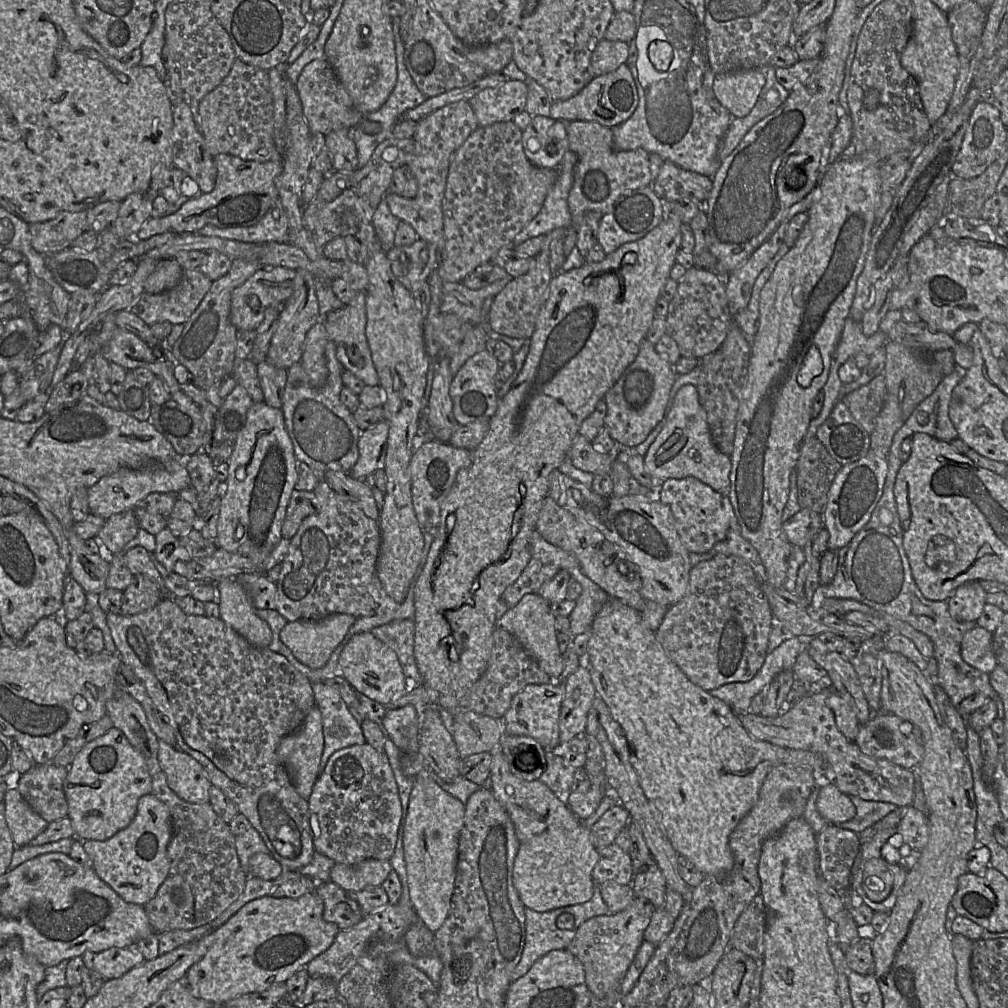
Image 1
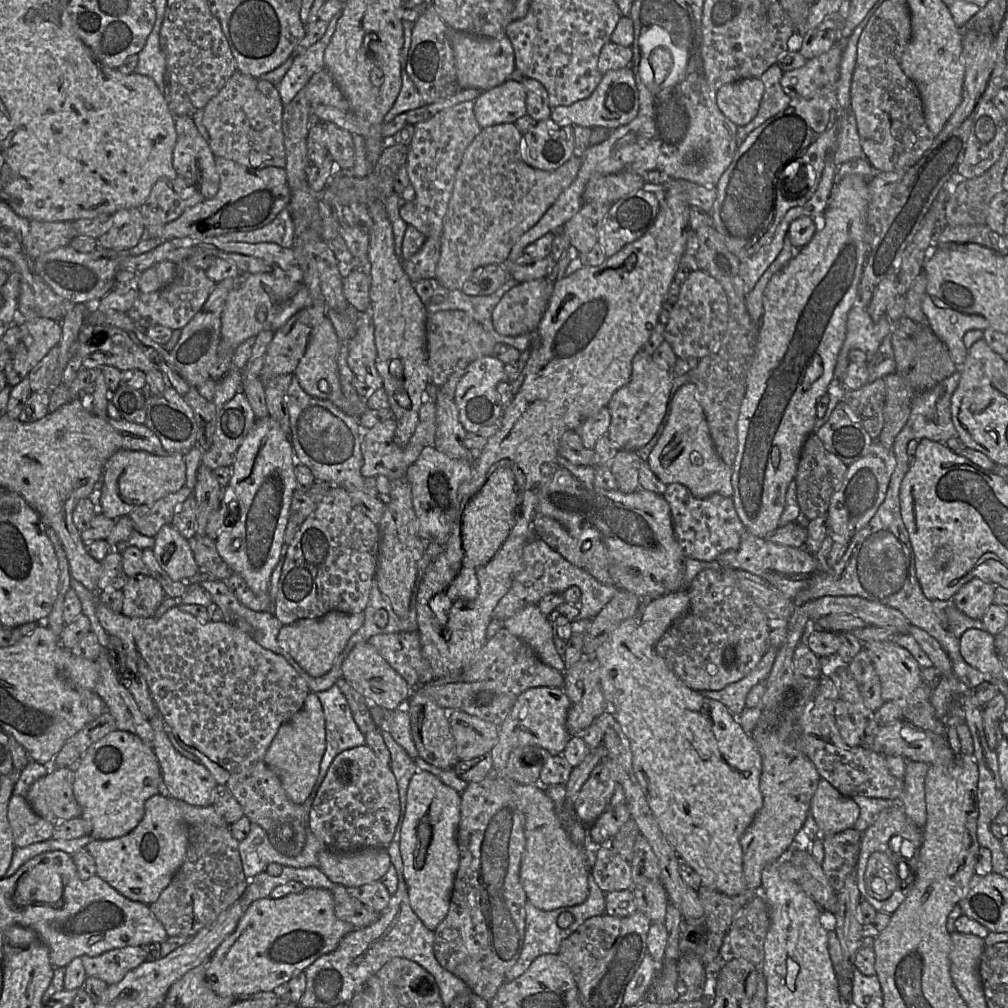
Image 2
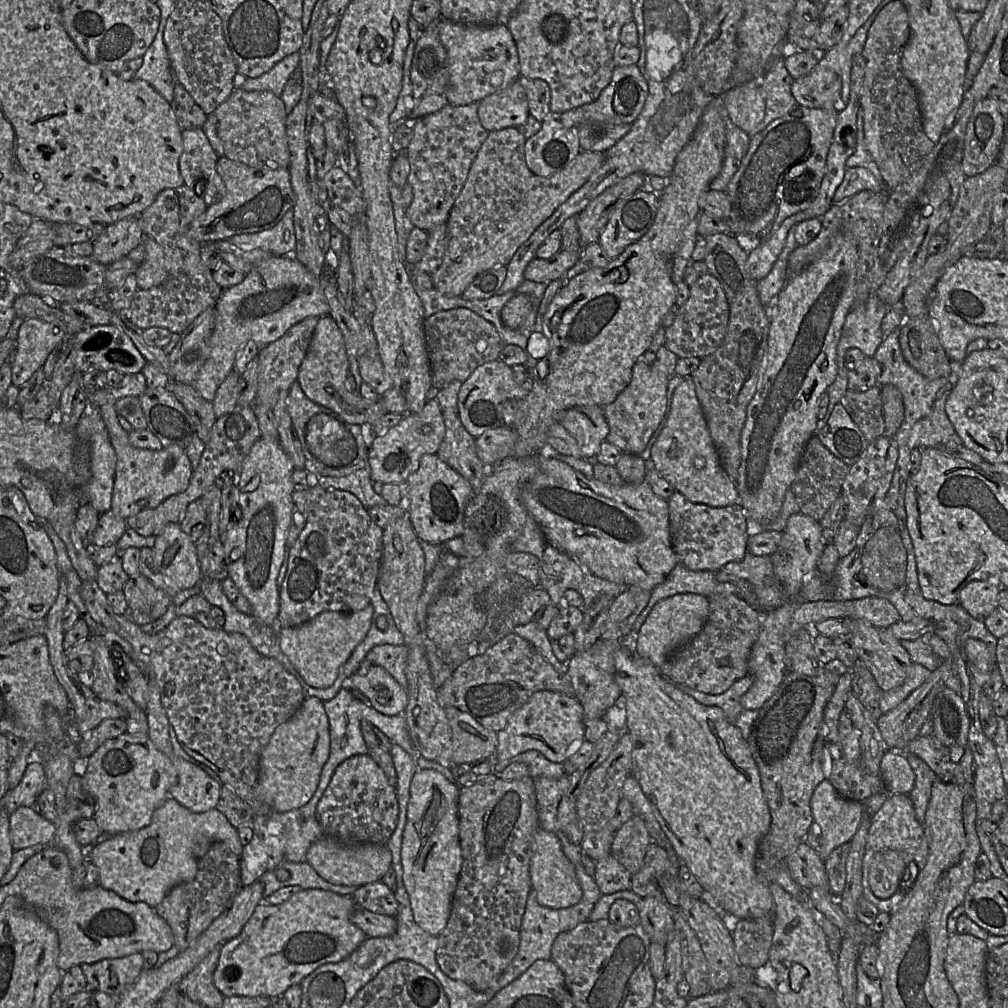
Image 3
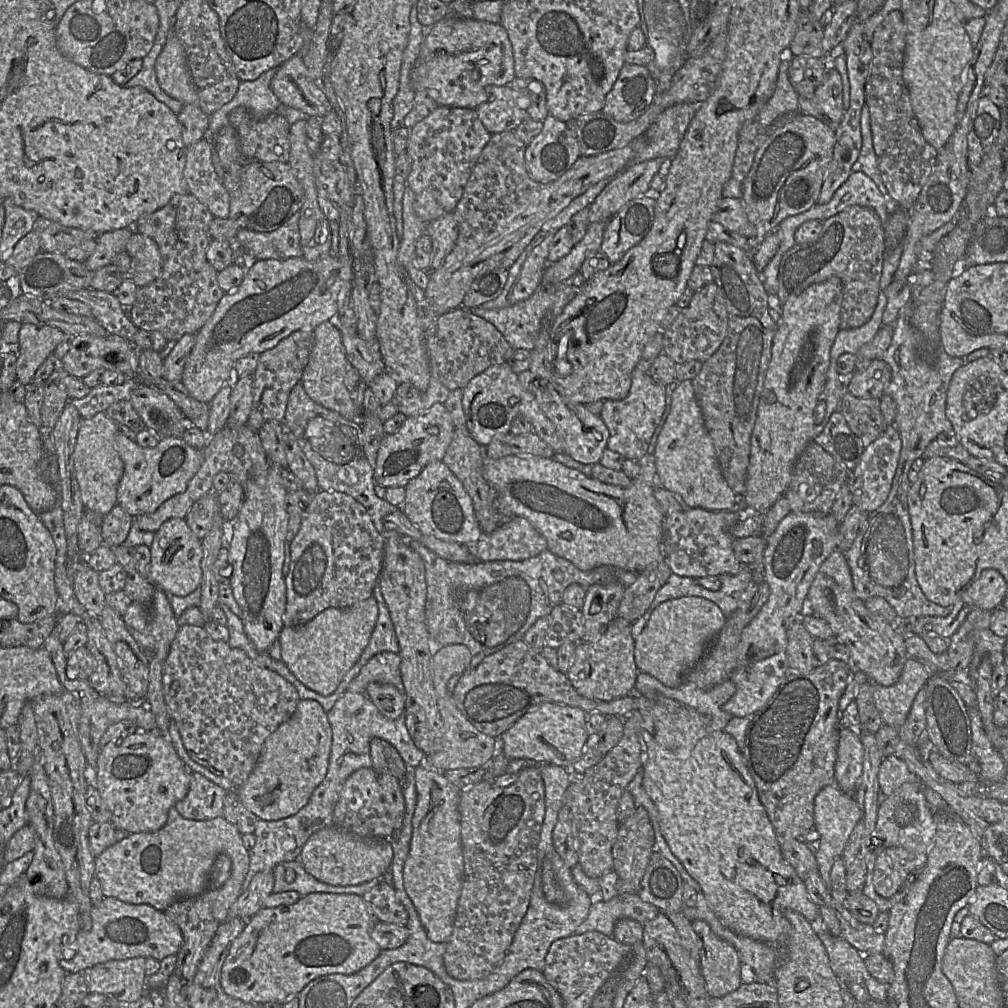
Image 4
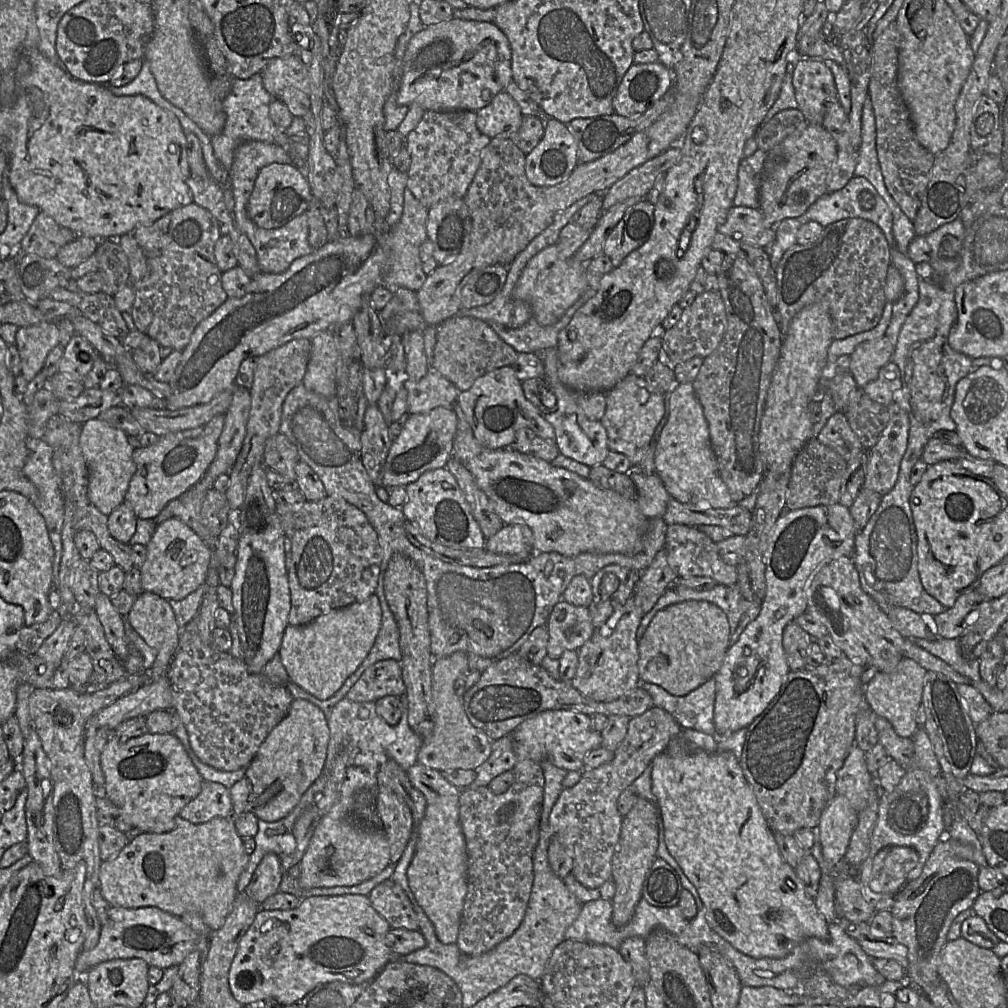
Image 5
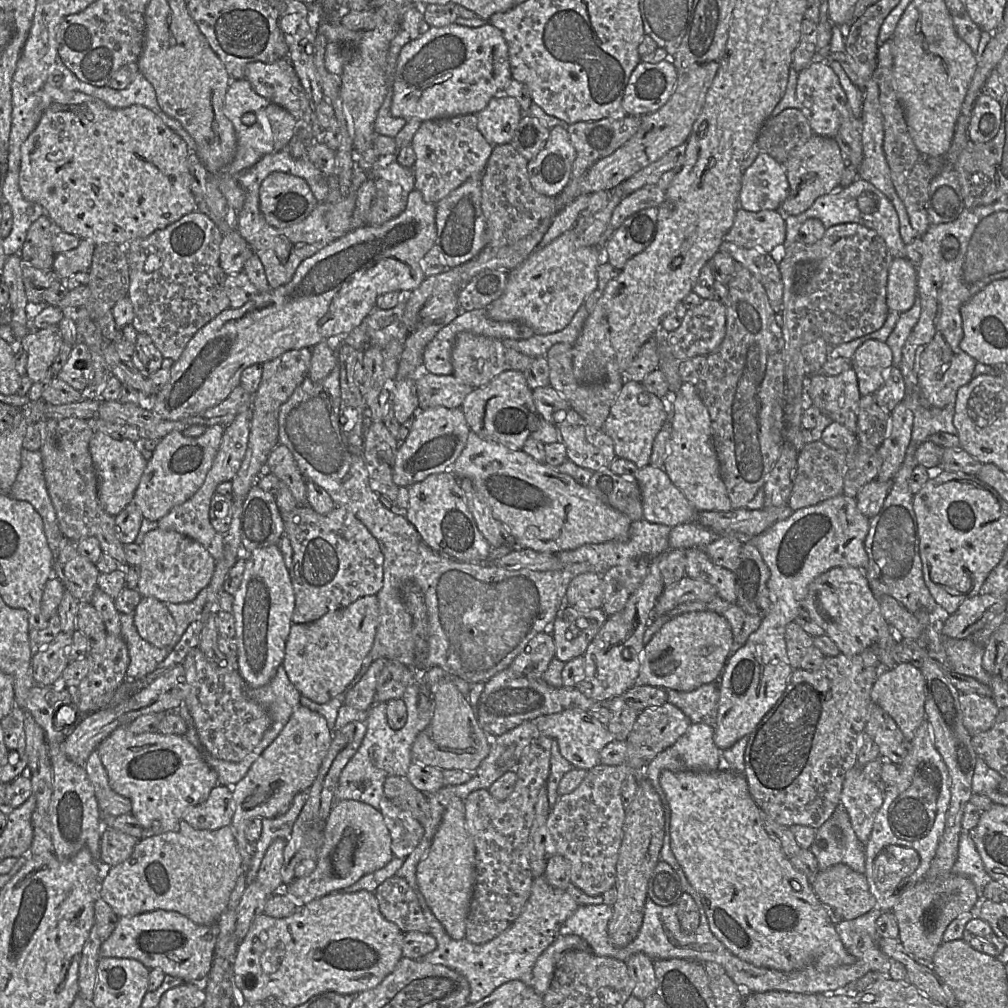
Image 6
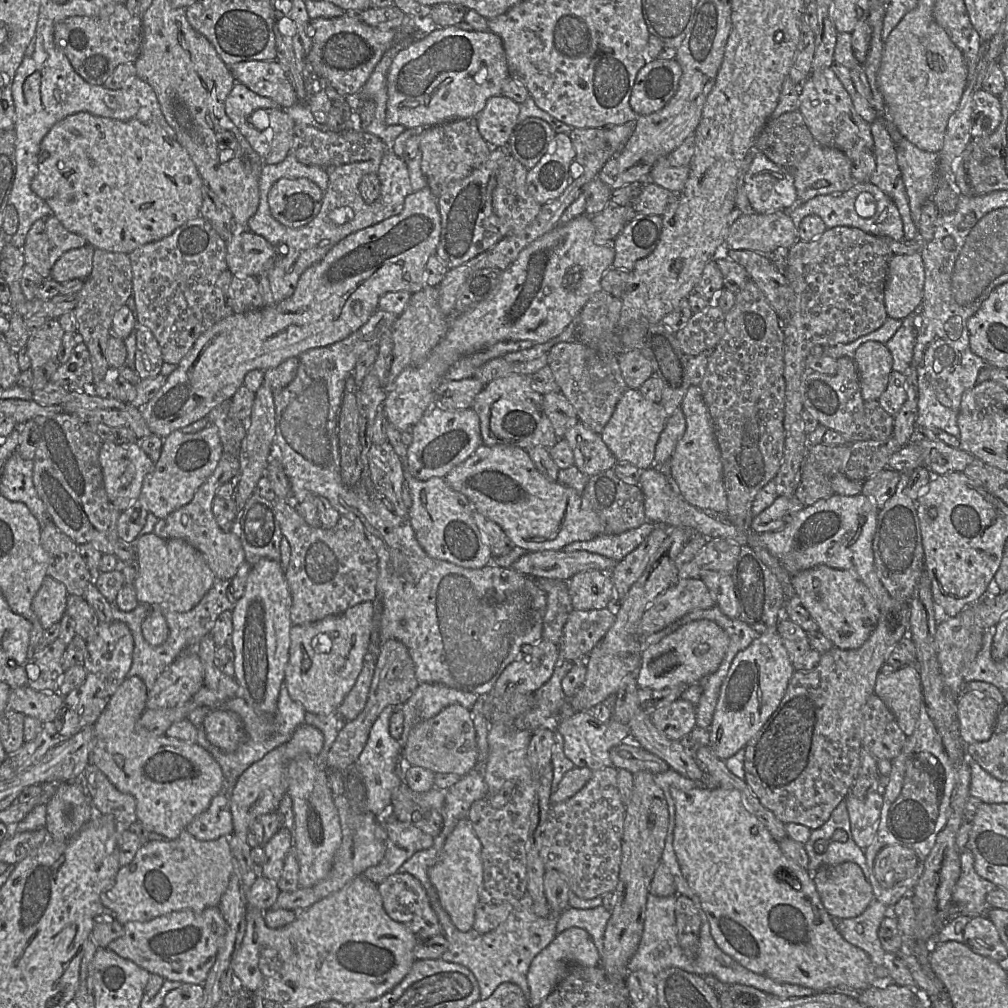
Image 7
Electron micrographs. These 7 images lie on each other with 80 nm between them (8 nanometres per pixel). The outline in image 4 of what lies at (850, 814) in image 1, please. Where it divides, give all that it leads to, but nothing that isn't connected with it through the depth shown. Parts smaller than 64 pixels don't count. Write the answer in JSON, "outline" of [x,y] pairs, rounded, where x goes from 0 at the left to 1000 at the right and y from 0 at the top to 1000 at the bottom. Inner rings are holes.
{"outline":[[[820,779],[813,784],[808,793],[808,820],[813,826],[813,836],[808,846],[811,862],[823,885],[824,861],[832,850],[835,850],[842,830],[853,813],[853,802],[846,789],[837,787],[830,779]]]}

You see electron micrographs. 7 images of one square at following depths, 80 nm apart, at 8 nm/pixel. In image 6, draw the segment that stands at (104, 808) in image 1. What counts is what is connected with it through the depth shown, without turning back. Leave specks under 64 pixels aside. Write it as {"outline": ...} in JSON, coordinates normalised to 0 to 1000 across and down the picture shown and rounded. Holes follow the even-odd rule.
{"outline":[[[126,719],[113,724],[96,741],[109,781],[131,797],[130,808],[144,823],[154,827],[176,824],[185,805],[203,796],[209,784],[216,779],[215,766],[206,759],[199,748],[184,730],[155,727],[132,728]]]}

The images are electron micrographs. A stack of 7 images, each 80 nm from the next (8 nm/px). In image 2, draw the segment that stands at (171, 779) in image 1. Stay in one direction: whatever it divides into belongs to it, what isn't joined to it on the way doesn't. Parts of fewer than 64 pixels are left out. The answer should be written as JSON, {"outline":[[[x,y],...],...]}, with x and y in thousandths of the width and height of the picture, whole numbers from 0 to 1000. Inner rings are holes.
{"outline":[[[159,708],[147,714],[153,724],[152,744],[160,762],[162,775],[170,790],[192,800],[209,800],[211,785],[216,779],[209,767],[202,759],[188,754],[173,743],[166,729],[164,716]]]}

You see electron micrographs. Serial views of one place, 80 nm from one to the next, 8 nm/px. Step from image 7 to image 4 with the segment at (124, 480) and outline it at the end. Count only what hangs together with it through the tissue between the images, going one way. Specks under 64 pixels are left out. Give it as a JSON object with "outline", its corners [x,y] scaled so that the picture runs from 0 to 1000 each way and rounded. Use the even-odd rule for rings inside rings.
{"outline":[[[98,409],[88,416],[80,416],[75,441],[71,449],[72,465],[78,481],[81,500],[84,505],[101,512],[107,510],[116,501],[116,483],[123,466],[114,438],[118,428],[118,422],[107,415],[104,409]]]}

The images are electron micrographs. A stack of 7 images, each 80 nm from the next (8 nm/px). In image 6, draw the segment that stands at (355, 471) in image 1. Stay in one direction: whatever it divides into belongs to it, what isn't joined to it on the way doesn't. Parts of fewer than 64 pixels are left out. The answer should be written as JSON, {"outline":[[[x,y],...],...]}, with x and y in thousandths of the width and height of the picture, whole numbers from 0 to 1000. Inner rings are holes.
{"outline":[[[434,403],[416,407],[409,416],[404,435],[396,440],[390,463],[390,477],[396,483],[406,483],[426,471],[445,467],[459,447],[466,424],[457,405]]]}

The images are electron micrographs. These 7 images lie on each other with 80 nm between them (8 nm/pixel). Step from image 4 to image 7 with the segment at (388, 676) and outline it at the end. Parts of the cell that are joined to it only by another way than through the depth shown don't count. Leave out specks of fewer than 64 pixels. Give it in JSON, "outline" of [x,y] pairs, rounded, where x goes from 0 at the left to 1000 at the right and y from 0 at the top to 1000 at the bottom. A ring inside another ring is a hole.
{"outline":[[[363,649],[359,665],[351,681],[336,700],[334,704],[335,710],[342,715],[350,714],[361,703],[371,671],[374,654],[375,651],[372,649]]]}

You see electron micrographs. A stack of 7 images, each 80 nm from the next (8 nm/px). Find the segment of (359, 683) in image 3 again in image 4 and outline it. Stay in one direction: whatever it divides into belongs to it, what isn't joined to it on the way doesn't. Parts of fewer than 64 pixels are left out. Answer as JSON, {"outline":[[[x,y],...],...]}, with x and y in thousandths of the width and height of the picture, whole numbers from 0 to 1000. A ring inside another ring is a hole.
{"outline":[[[369,677],[362,688],[385,713],[393,713],[402,706],[402,689],[389,679]]]}

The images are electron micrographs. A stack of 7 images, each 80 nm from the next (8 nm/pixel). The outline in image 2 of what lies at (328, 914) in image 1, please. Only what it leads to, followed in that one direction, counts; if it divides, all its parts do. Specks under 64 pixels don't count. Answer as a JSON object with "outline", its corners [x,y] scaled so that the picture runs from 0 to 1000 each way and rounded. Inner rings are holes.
{"outline":[[[333,878],[329,881],[328,887],[331,893],[332,908],[352,921],[364,920],[376,911],[375,905],[351,891],[341,879]]]}

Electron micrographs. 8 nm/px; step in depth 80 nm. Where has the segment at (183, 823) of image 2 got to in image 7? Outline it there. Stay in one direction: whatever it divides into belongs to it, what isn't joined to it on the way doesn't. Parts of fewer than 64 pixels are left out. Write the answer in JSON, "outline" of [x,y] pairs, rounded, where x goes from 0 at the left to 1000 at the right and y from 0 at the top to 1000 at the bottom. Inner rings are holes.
{"outline":[[[184,822],[174,833],[149,833],[141,838],[131,855],[119,860],[113,877],[105,881],[99,891],[121,918],[149,914],[180,903],[200,905],[217,899],[231,863],[227,830],[198,834]]]}

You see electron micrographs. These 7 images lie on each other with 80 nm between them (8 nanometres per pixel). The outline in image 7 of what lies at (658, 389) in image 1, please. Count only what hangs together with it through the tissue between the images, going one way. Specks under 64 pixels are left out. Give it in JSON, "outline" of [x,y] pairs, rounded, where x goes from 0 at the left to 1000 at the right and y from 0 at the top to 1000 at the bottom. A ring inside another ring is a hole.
{"outline":[[[622,385],[595,432],[612,457],[624,458],[640,466],[649,459],[650,444],[662,415],[655,400],[643,397],[633,386]]]}

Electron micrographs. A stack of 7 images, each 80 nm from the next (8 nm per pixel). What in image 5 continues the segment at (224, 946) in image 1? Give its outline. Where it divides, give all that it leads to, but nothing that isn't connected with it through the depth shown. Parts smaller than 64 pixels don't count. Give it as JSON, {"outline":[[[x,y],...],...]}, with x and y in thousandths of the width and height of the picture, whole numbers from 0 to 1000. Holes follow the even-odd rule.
{"outline":[[[362,888],[308,889],[299,892],[297,898],[289,903],[258,902],[251,916],[239,931],[227,961],[226,974],[228,983],[231,989],[242,998],[258,998],[265,991],[273,991],[280,998],[284,998],[297,995],[304,986],[316,976],[329,973],[338,973],[346,976],[365,976],[390,952],[391,945],[383,937],[383,928],[387,921],[387,918],[374,906]]]}

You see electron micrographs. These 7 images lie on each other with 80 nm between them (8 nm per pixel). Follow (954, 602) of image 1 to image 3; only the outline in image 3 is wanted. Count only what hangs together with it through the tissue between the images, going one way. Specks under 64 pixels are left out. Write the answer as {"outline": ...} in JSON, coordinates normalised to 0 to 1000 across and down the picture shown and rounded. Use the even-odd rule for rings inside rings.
{"outline":[[[988,572],[962,576],[951,588],[950,599],[965,613],[976,615],[990,602],[990,590],[995,585]]]}

